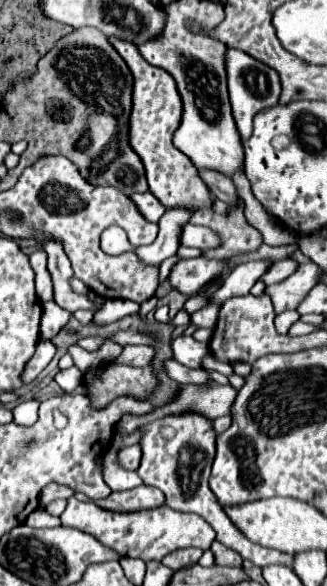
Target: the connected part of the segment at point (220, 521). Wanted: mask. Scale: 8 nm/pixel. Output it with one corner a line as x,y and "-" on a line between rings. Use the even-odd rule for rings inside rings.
198,414
166,416
162,420
150,422
148,426
142,428
142,432
144,432
140,440
142,462
140,462
138,474
144,480
144,484
150,484
164,492
166,506
178,512
192,512
192,514
202,516
214,528
216,540
220,544
238,552
244,560
250,560
260,568
268,564
292,564
290,554
270,550
270,548
264,548
260,544
246,540
246,536
236,526
232,526
230,518
224,514
222,506
214,498
214,492
208,486
210,466
214,460
214,442
216,442
216,434
214,434
210,420

